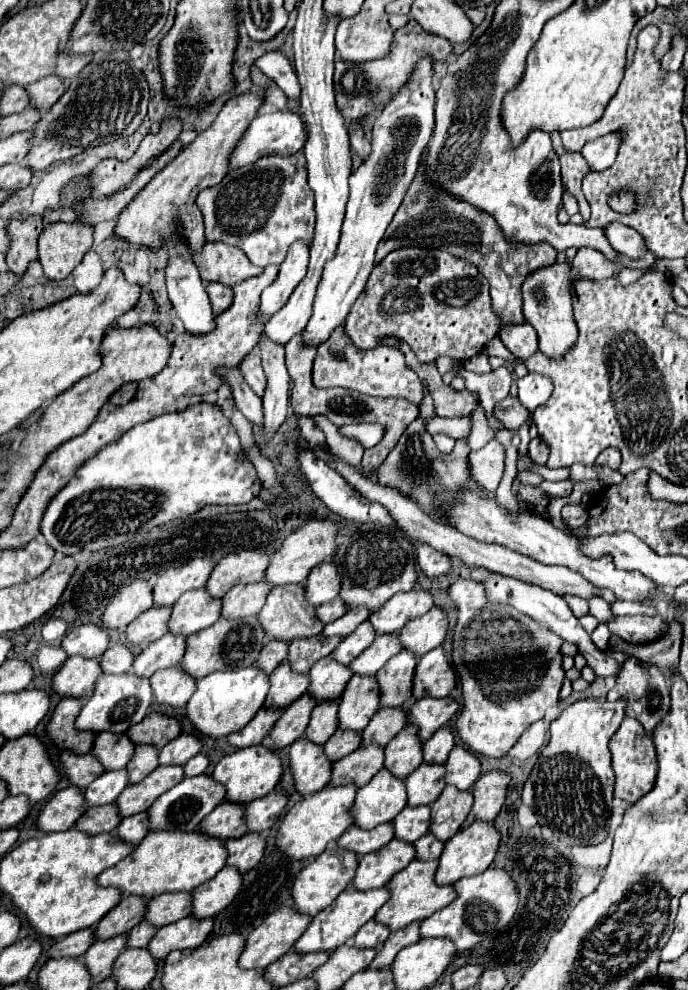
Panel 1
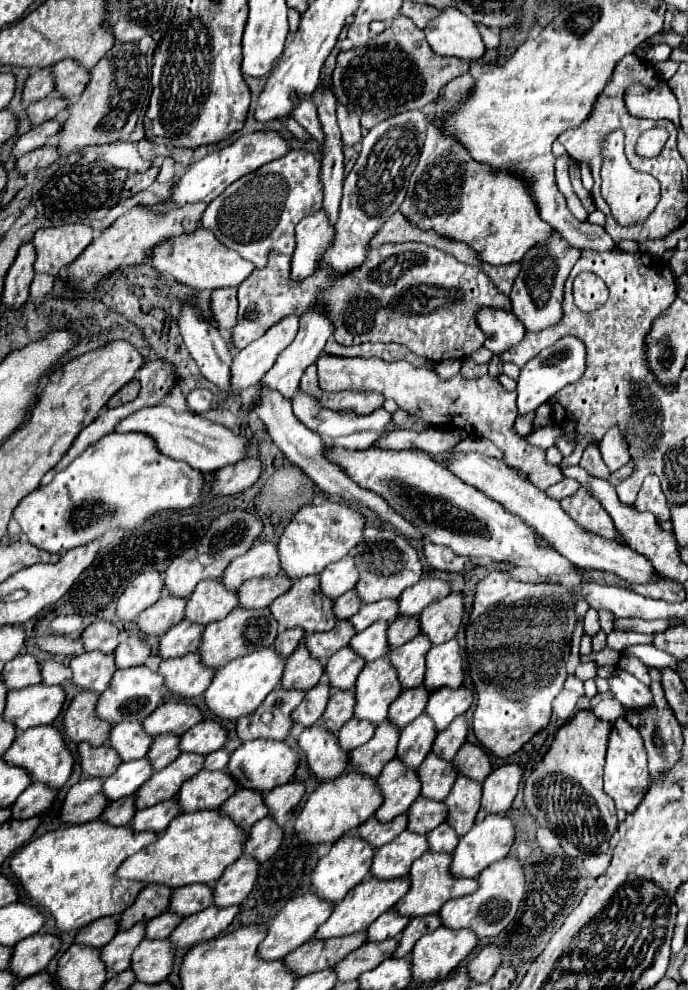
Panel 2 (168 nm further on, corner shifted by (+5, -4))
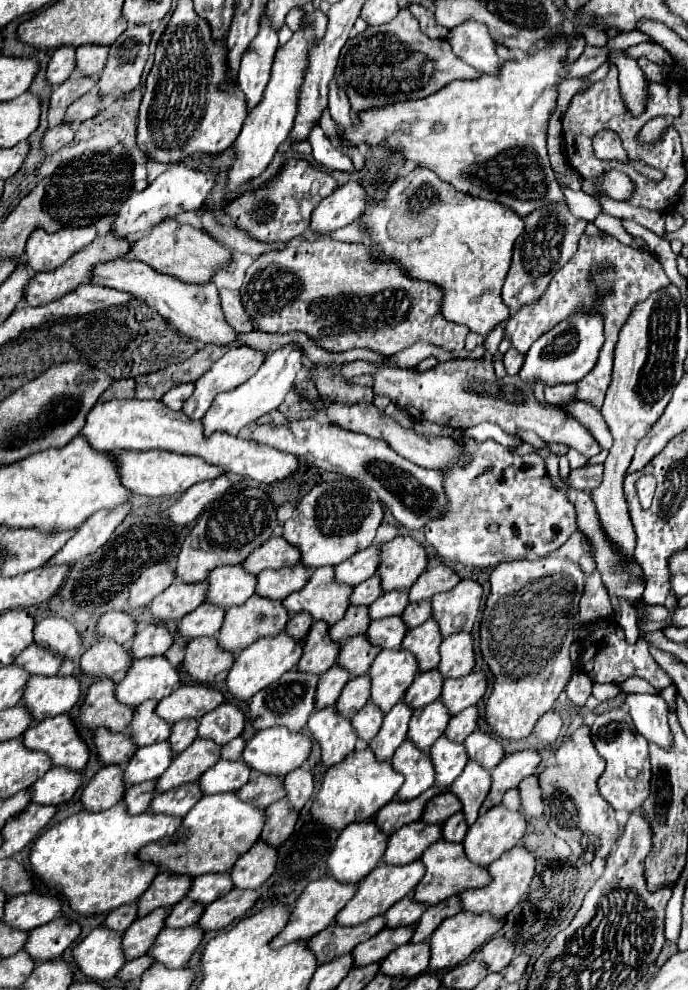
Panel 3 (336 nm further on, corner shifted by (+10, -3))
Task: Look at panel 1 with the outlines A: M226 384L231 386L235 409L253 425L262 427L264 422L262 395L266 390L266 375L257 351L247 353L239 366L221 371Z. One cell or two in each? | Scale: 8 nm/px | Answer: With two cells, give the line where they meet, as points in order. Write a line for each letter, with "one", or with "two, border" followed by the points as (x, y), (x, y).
A: two, border (238, 368), (245, 382), (261, 396)

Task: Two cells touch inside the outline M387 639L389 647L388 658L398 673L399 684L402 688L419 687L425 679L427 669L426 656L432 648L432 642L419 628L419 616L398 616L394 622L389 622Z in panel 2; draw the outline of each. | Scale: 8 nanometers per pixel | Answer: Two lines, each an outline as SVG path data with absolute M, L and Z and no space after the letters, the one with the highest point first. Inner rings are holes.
M398 616L394 622L389 622L387 639L389 647L394 650L414 639L421 632L419 616Z
M420 632L405 645L390 650L388 658L398 673L402 688L419 687L423 684L427 669L426 656L431 648L430 639Z

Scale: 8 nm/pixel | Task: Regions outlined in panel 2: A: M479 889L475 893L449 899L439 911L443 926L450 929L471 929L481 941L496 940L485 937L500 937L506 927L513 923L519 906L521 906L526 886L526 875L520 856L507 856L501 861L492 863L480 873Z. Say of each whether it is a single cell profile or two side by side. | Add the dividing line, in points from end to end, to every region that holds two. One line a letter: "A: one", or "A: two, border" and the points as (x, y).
A: one

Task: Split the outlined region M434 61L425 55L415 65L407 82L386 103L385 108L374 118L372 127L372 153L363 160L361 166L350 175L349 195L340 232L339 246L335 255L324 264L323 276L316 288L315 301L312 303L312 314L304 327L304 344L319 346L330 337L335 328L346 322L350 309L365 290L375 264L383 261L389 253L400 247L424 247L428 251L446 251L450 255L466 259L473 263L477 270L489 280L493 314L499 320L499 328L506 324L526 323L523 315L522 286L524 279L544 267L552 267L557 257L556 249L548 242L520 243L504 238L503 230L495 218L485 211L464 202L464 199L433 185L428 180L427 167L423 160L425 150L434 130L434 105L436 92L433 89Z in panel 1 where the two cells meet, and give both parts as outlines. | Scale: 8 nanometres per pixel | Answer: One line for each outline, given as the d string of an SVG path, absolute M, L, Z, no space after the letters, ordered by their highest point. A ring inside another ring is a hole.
M425 55L415 65L407 82L386 103L385 108L374 118L372 127L372 153L350 175L349 195L340 232L339 246L335 255L324 264L323 276L316 288L312 314L304 327L304 344L319 346L330 337L335 328L346 322L350 309L365 290L372 269L375 267L376 249L385 230L410 187L420 160L434 130L434 105L436 92L433 89L434 61Z
M423 159L399 209L385 230L374 260L378 264L395 249L420 246L431 252L446 251L454 257L466 259L482 272L489 280L492 310L499 320L499 328L506 324L526 323L522 295L524 279L537 269L552 267L557 257L556 249L548 242L527 244L504 238L503 230L491 215L430 183Z

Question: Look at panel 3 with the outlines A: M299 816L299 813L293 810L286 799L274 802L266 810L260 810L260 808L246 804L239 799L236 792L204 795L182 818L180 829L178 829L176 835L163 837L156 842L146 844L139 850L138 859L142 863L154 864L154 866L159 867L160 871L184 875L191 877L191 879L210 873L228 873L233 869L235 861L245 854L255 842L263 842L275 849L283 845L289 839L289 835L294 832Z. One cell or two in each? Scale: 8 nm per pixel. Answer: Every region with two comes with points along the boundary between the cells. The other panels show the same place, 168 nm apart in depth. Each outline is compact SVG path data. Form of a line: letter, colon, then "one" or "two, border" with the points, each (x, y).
A: two, border (264, 810), (265, 818), (259, 840)

